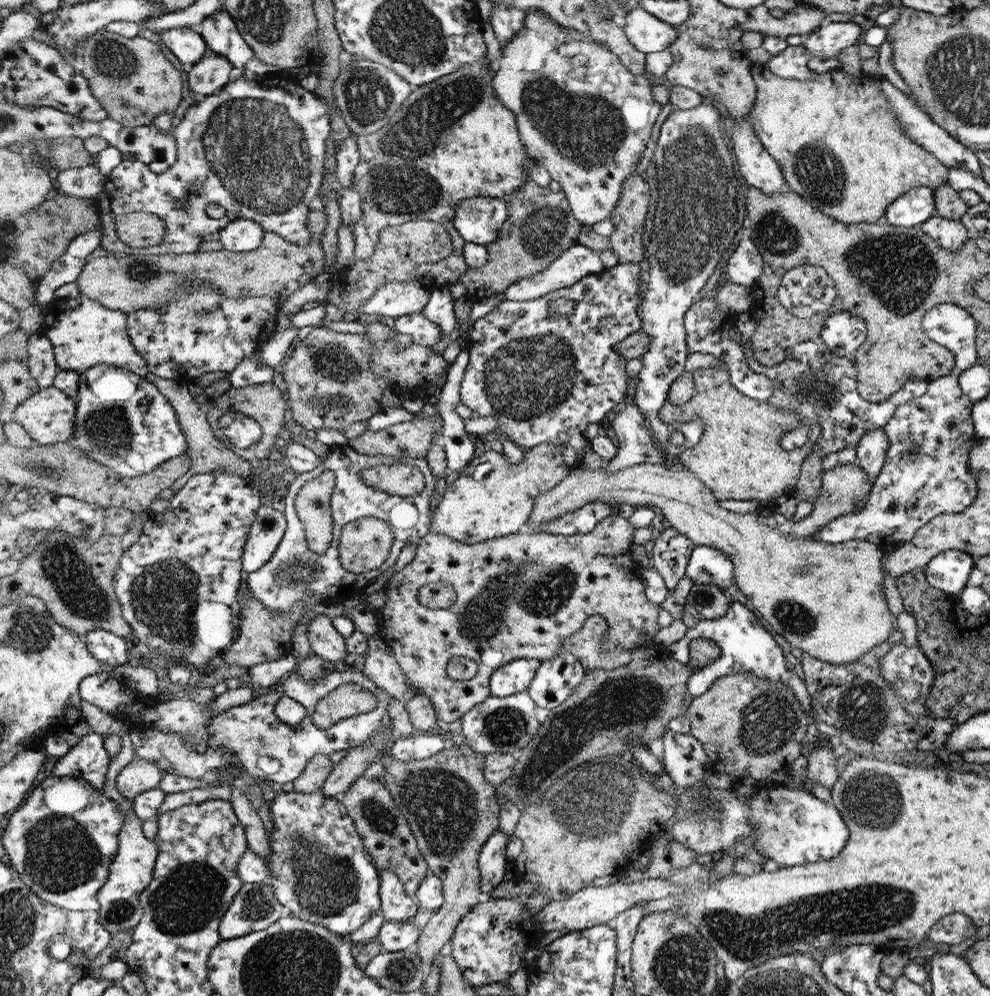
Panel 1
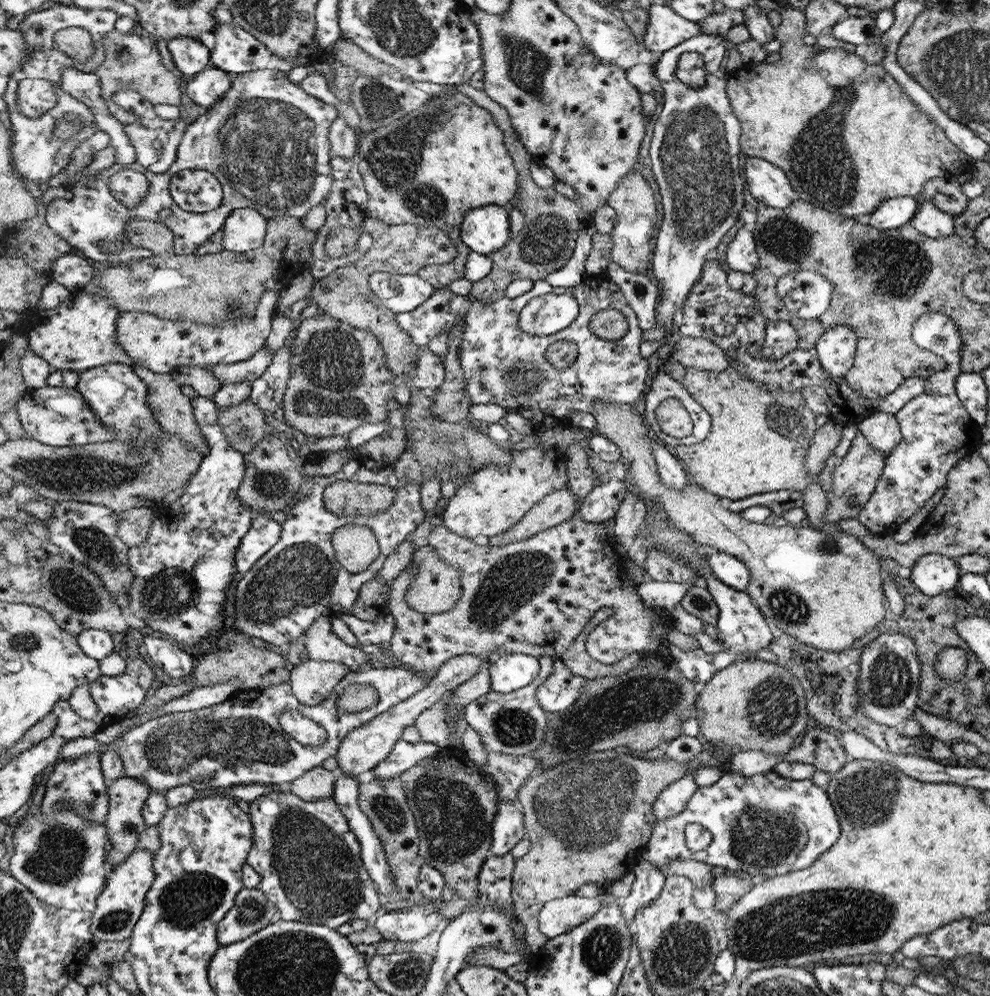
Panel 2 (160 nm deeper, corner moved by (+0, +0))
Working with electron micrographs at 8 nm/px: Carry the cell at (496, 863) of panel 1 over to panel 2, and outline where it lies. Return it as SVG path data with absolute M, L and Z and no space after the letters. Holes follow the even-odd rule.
M498 801L495 814L492 842L489 852L492 855L508 854L526 836L523 812L518 802Z

